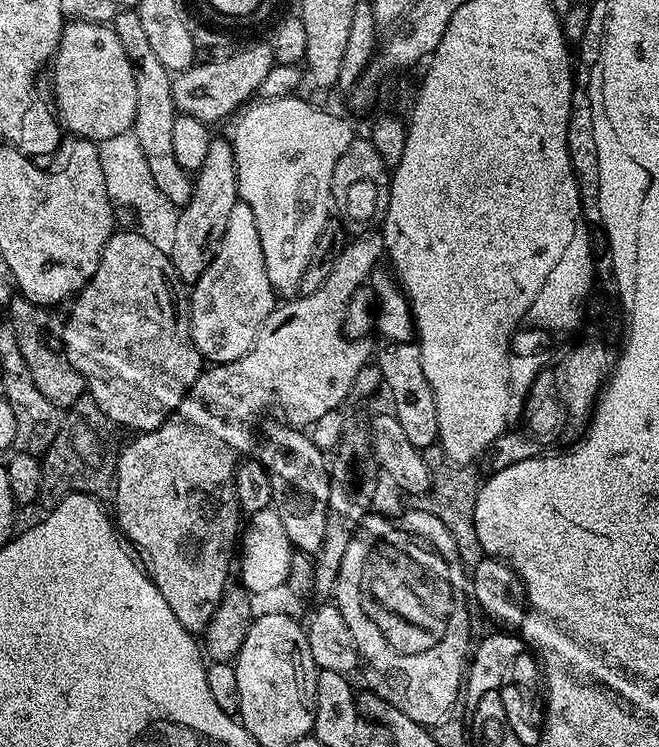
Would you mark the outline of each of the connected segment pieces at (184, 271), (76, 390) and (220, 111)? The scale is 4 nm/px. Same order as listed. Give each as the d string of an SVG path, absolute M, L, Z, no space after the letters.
M213 138L210 150L206 150L206 162L195 173L190 202L179 209L178 227L175 229L174 248L170 253L174 270L185 285L191 286L210 266L214 254L220 248L222 234L230 219L230 210L238 203L236 163L231 139Z
M14 294L6 305L6 312L8 312L8 317L6 317L8 325L14 332L20 353L38 391L59 408L70 406L78 401L80 396L83 397L86 392L85 380L68 364L68 360L57 349L55 351L46 342L43 330L50 318L47 313L49 311L41 305L30 303L24 296Z
M268 42L256 44L245 52L233 51L230 58L193 63L192 67L175 73L172 78L172 93L177 113L198 118L209 126L215 125L215 120L224 120L228 115L231 117L259 93L262 81L273 63L272 46Z

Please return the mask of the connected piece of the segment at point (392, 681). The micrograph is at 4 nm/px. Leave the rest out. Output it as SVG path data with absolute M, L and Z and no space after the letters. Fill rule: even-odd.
M423 510L399 517L388 534L386 522L380 532L370 532L370 528L362 526L355 532L358 533L358 542L352 536L350 546L346 546L336 579L334 603L342 618L346 618L346 626L354 636L362 672L364 668L364 680L368 683L365 685L387 704L402 710L402 714L431 730L453 715L452 707L455 704L457 707L462 696L462 681L470 656L469 597L466 595L466 573L460 561L460 546L456 537L446 530L446 526L442 526L442 522L438 522L438 518L434 518L434 514ZM362 540L368 546L358 546Z

